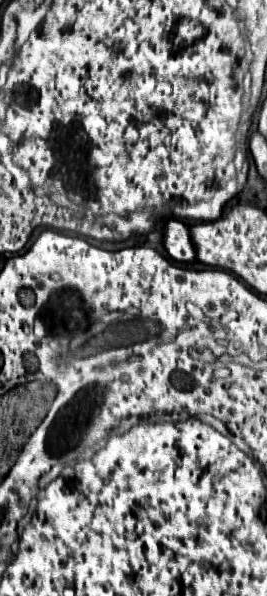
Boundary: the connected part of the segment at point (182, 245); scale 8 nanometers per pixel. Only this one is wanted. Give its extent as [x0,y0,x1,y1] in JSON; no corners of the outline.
[165,220,195,262]

